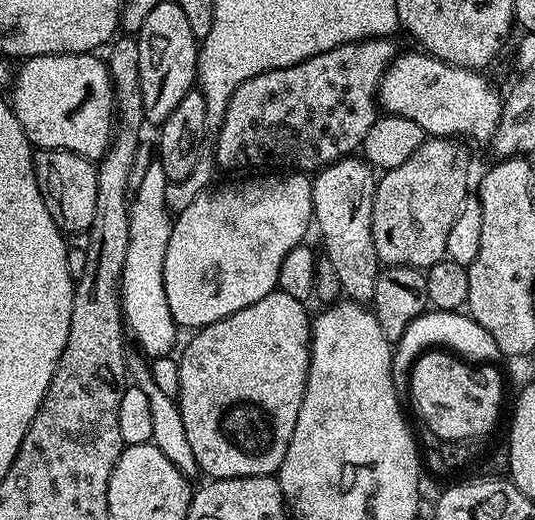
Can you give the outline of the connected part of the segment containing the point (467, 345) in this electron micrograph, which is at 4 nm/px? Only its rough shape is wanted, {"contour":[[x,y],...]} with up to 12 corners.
{"contour":[[431,309],[393,349],[400,401],[425,351],[446,349],[473,365],[501,359],[490,332],[461,311]]}

